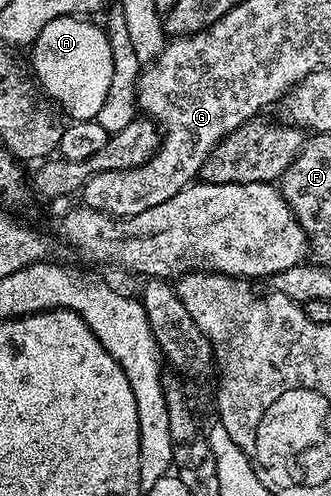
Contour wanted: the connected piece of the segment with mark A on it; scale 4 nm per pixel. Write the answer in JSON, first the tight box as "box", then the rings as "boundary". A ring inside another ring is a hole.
{"box":[31,16,113,122],"boundary":[[[81,16],[56,18],[51,20],[51,24],[47,24],[47,28],[43,28],[43,32],[39,32],[39,36],[31,43],[32,50],[31,66],[38,75],[57,74],[60,70],[65,70],[65,110],[70,114],[68,117],[79,122],[96,119],[99,108],[103,108],[103,100],[107,100],[113,71],[111,44],[104,29],[98,23],[96,26],[93,20],[86,20]]]}

